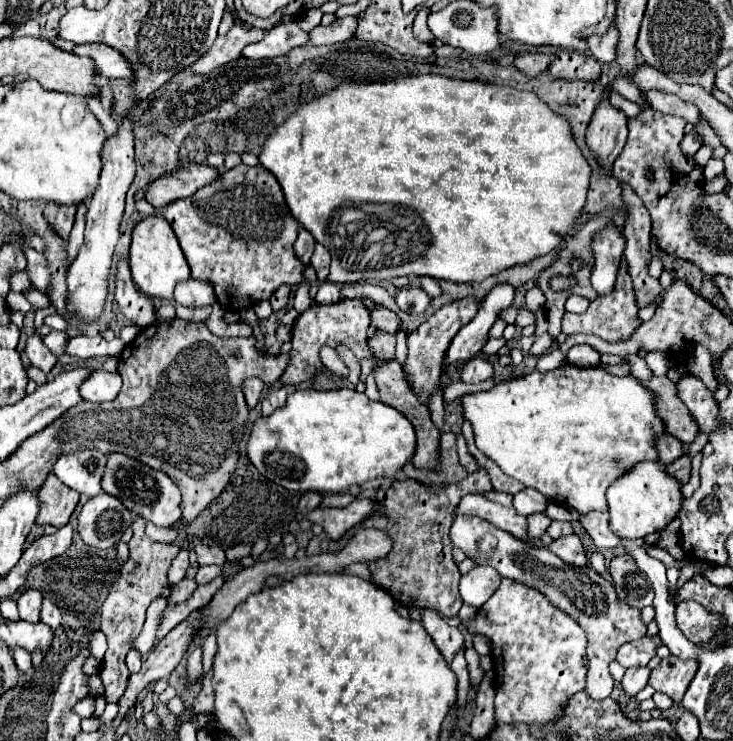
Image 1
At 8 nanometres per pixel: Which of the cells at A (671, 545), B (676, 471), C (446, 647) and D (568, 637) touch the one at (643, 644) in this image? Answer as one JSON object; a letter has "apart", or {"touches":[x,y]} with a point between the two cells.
{"A":"apart","B":"apart","C":"apart","D":"apart"}

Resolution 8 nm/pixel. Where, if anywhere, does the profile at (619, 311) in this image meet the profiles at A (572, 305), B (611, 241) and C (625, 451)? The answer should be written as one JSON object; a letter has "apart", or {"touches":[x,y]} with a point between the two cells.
{"A":{"touches":[579,312]},"B":{"touches":[615,280]},"C":"apart"}

